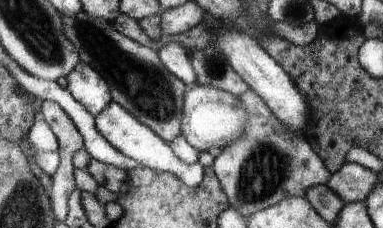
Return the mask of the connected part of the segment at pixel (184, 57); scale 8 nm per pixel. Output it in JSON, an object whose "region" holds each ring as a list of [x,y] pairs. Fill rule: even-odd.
{"region":[[[174,42],[168,43],[157,52],[166,69],[176,75],[180,81],[184,81],[187,85],[196,82],[196,71],[194,71],[192,61],[190,61],[190,51],[183,45]]]}

